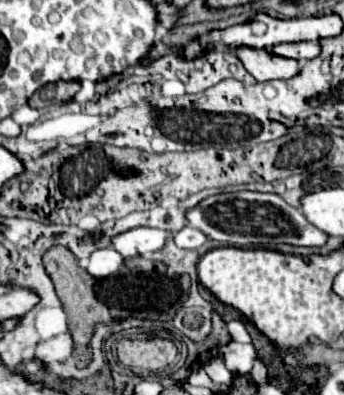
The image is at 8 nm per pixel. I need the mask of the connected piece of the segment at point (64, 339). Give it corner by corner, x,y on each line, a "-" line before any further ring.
61,334
51,340
45,340
35,348
35,358
39,358
43,364
65,362
71,356
73,356
73,340
69,334

